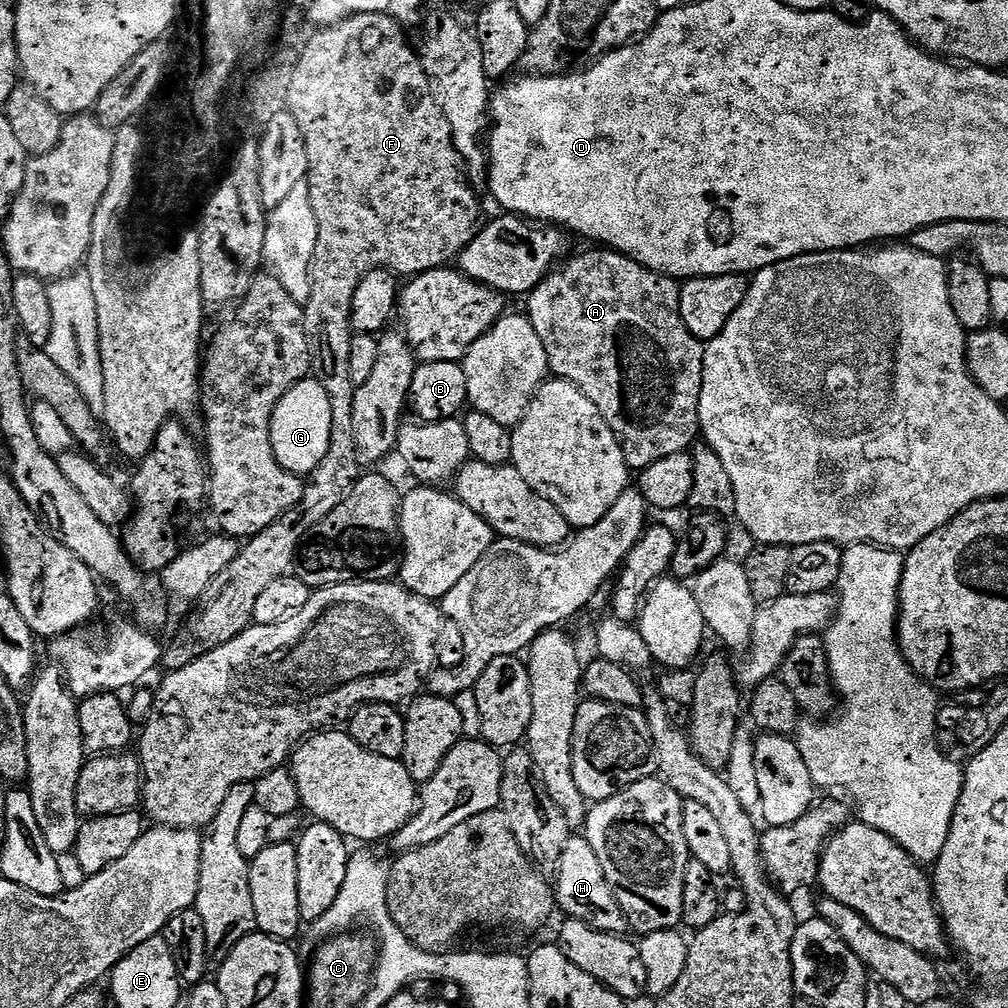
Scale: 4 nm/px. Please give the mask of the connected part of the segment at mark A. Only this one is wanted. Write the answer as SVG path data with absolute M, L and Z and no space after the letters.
M596 250L600 252L584 252L573 260L565 259L564 268L553 267L544 280L532 292L527 293L528 309L526 315L528 321L534 326L534 334L542 338L542 346L546 346L546 358L548 359L548 371L553 377L569 380L594 406L598 406L598 414L606 418L606 426L614 430L618 442L622 446L622 454L626 458L629 469L643 470L662 458L670 458L670 454L688 452L692 445L697 443L700 431L700 395L702 394L702 374L704 373L705 341L694 338L690 330L686 330L686 322L682 322L680 313L680 284L671 276L663 276L646 266L642 266L637 260L630 259L620 252L611 250Z

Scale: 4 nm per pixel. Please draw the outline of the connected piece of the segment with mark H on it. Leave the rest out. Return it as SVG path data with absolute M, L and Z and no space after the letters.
M576 835L566 842L559 862L554 865L554 895L559 911L564 911L565 917L586 922L586 926L594 926L594 930L623 936L629 931L628 920L618 906L616 893L608 885L606 874L602 874L602 862L598 862L598 854L594 854L588 839L583 835Z

